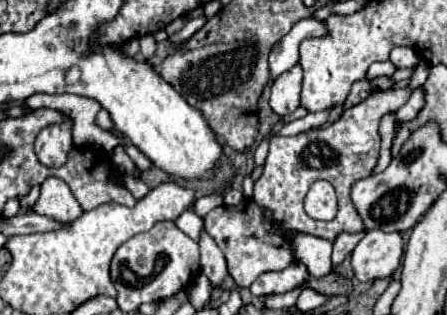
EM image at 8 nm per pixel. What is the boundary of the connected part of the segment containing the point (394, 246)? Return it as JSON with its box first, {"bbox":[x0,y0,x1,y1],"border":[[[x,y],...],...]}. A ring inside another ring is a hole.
{"bbox":[352,230,402,282],"border":[[[370,230],[364,234],[364,238],[358,242],[358,246],[352,252],[352,270],[354,276],[360,282],[374,282],[380,278],[392,278],[394,270],[400,266],[400,258],[402,258],[402,238],[398,232],[378,232],[378,230]]]}

